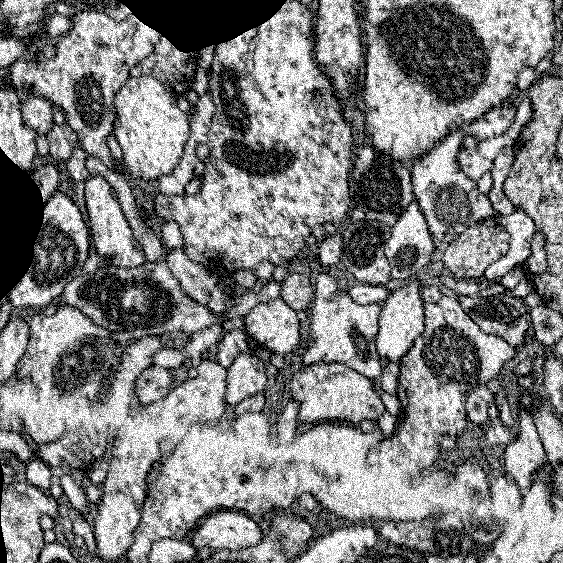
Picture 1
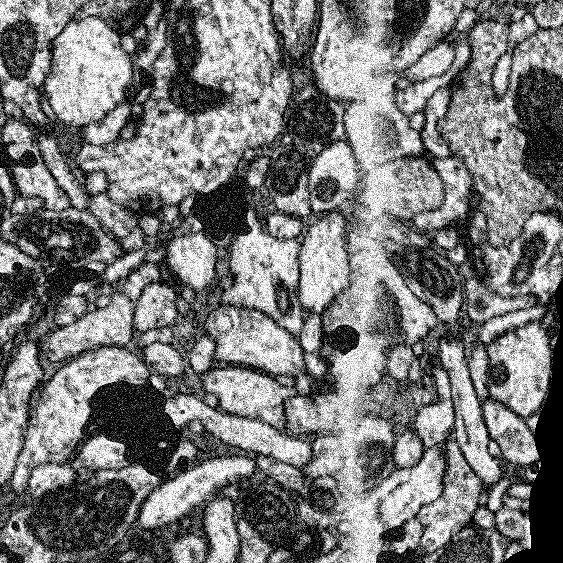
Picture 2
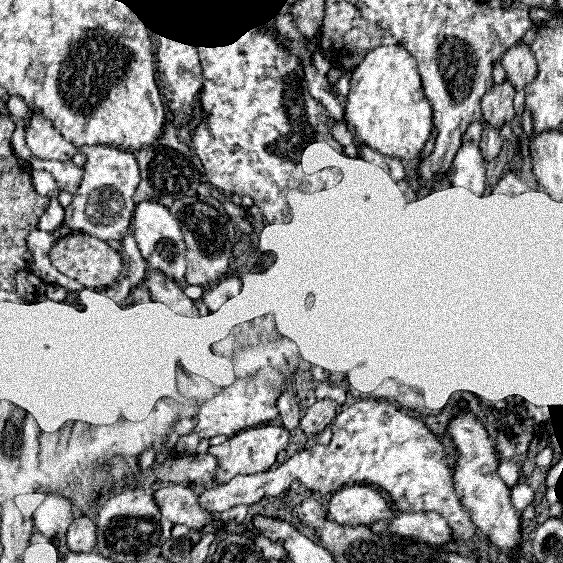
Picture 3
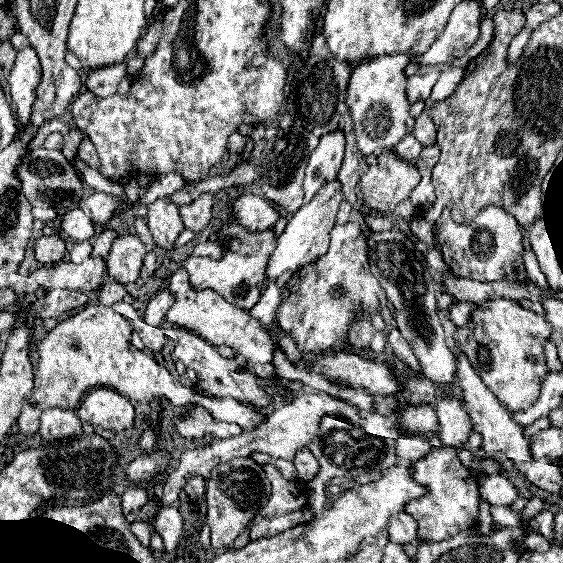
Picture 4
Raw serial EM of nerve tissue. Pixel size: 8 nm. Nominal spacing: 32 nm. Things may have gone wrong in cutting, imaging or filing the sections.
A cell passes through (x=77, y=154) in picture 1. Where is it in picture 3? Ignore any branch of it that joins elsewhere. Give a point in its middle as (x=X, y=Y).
(x=490, y=144)

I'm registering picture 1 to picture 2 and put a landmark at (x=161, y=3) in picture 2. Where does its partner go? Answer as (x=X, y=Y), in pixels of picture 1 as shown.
(x=205, y=70)

